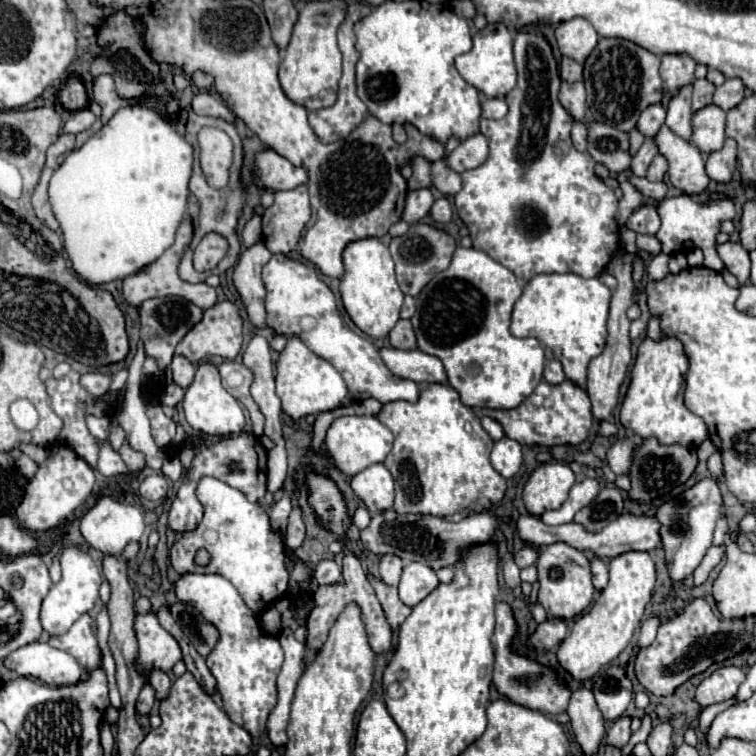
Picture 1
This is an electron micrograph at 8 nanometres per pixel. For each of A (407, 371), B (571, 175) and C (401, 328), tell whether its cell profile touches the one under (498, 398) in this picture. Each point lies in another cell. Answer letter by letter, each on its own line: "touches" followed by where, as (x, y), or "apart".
A: touches (440, 360)
B: touches (500, 264)
C: touches (414, 334)

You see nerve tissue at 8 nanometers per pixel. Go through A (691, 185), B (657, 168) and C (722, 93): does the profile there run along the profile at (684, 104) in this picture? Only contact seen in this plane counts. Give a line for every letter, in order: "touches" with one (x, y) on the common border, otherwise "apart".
A: touches (676, 134)
B: apart
C: apart

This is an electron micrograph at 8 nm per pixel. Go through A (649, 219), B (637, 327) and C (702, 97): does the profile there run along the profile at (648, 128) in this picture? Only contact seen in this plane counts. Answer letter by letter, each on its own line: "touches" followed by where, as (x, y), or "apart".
A: apart
B: apart
C: apart

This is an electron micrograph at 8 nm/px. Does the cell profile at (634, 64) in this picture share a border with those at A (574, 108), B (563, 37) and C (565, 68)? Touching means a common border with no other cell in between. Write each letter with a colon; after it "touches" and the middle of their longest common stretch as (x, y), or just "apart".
A: touches (585, 97)
B: touches (592, 51)
C: touches (582, 73)

